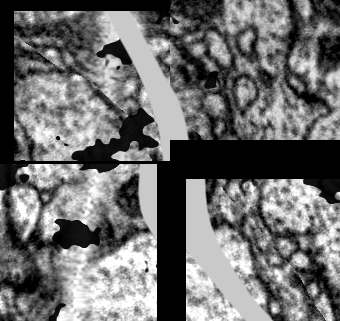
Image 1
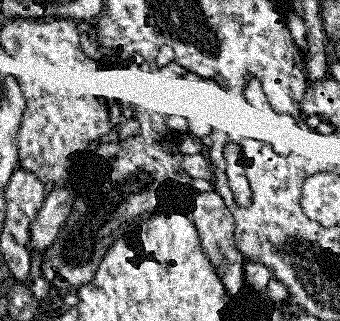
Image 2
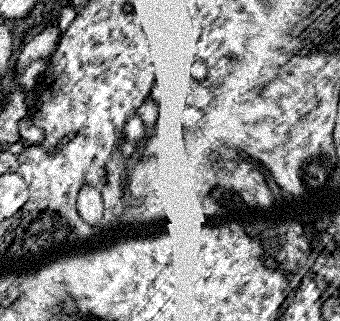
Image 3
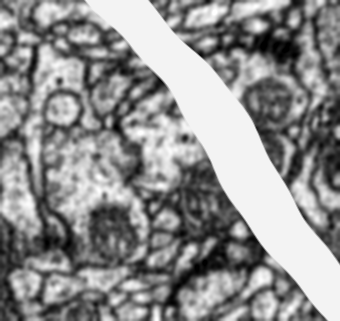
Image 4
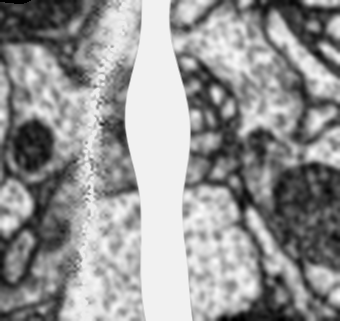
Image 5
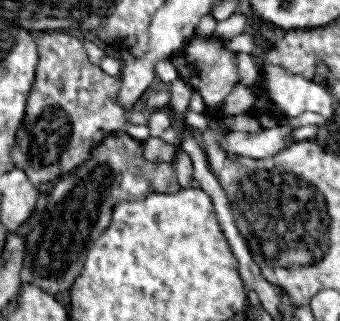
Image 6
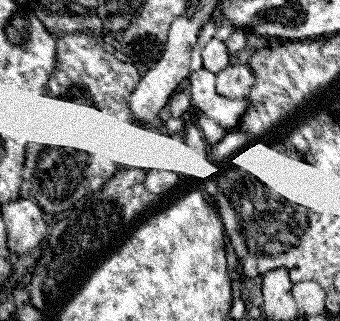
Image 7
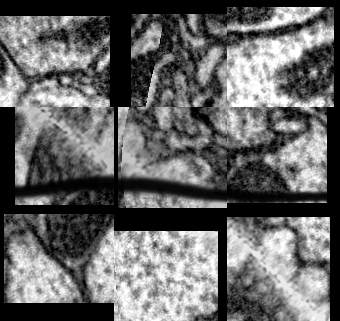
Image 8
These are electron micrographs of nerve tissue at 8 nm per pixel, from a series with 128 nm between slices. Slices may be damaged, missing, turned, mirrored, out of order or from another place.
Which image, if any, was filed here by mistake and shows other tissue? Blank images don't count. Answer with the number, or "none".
4

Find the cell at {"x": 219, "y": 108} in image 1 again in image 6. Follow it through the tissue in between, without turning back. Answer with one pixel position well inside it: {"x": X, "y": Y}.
{"x": 156, "y": 151}

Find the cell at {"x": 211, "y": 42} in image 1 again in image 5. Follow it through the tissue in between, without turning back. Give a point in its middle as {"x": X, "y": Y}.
{"x": 229, "y": 112}

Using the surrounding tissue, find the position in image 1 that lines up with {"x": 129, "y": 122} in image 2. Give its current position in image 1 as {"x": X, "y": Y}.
{"x": 128, "y": 101}

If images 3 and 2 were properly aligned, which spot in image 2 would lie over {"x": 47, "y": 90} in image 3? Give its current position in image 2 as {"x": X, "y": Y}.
{"x": 285, "y": 64}

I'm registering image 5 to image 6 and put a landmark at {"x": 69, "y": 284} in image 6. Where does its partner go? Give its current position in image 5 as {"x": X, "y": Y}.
{"x": 60, "y": 294}

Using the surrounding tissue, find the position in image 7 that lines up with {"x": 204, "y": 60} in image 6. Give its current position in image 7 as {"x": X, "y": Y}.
{"x": 222, "y": 63}

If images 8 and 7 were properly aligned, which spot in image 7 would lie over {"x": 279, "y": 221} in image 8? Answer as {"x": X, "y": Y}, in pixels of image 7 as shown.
{"x": 279, "y": 251}

